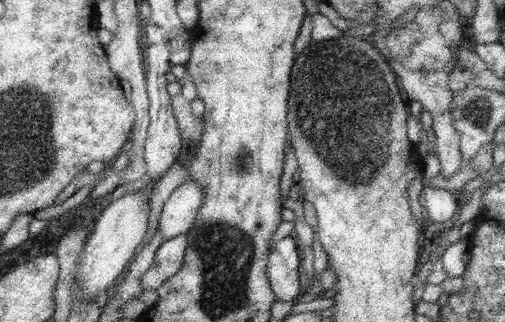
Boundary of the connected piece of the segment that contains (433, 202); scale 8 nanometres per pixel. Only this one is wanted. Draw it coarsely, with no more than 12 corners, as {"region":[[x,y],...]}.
{"region":[[422,186],[426,219],[452,221],[458,213],[458,195]]}

